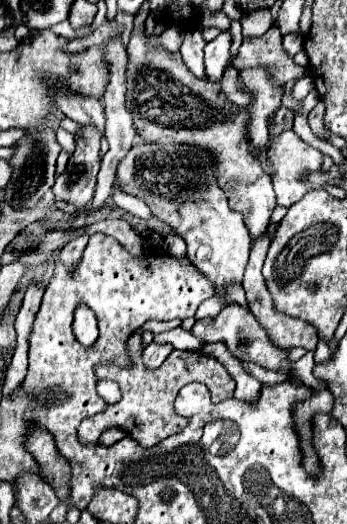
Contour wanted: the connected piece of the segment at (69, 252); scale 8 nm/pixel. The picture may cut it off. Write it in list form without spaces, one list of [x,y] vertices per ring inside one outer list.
[[[79,236],[79,238],[71,240],[60,250],[58,259],[66,265],[68,271],[74,272],[79,262],[81,262],[87,240],[89,240],[89,236]]]

